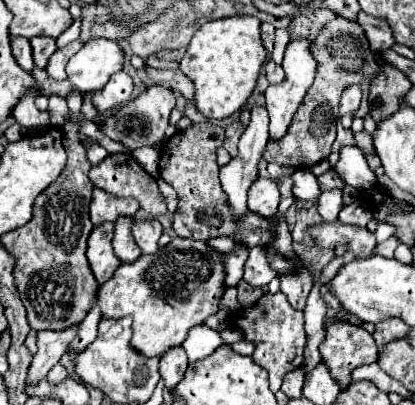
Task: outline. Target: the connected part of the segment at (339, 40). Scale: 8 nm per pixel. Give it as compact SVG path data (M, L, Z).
M336 17L314 39L314 57L318 61L314 85L310 87L310 93L306 95L298 113L294 115L286 135L282 139L268 141L264 149L266 161L274 161L278 165L288 165L294 169L300 169L300 167L310 169L316 163L324 161L330 155L332 143L336 139L336 125L334 125L332 109L338 107L340 95L348 85L360 85L362 89L360 117L364 119L368 115L368 101L366 101L368 87L370 87L370 81L380 73L380 65L376 63L374 53L370 53L368 43L360 43L354 39L354 27L360 27L360 25L350 25L350 21Z

